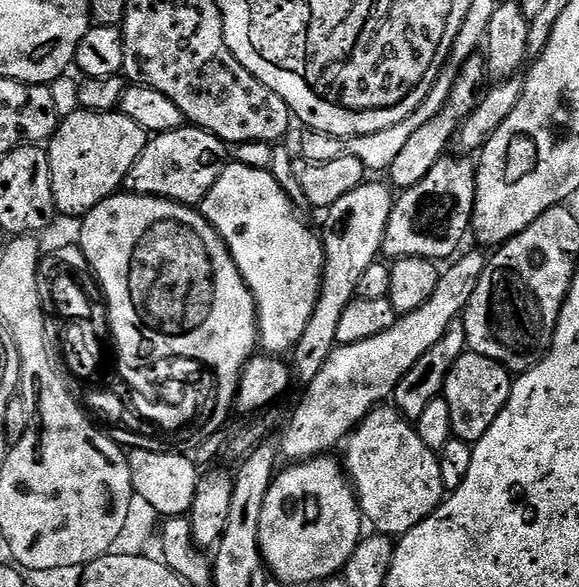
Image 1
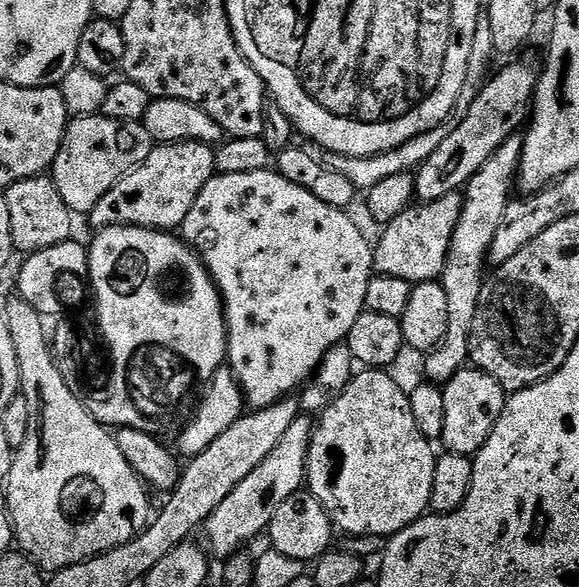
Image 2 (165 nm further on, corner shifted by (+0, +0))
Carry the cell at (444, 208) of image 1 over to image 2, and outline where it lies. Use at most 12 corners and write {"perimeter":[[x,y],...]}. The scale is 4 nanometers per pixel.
{"perimeter":[[460,192],[410,206],[375,241],[375,271],[444,275]]}

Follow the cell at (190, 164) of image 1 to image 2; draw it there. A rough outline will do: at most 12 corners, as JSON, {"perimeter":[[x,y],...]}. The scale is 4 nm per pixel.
{"perimeter":[[156,144],[94,206],[93,229],[183,229],[216,148]]}

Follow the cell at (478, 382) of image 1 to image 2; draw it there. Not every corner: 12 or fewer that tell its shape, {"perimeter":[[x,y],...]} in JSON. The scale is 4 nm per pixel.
{"perimeter":[[465,366],[443,385],[443,447],[475,457],[506,403],[504,387]]}

